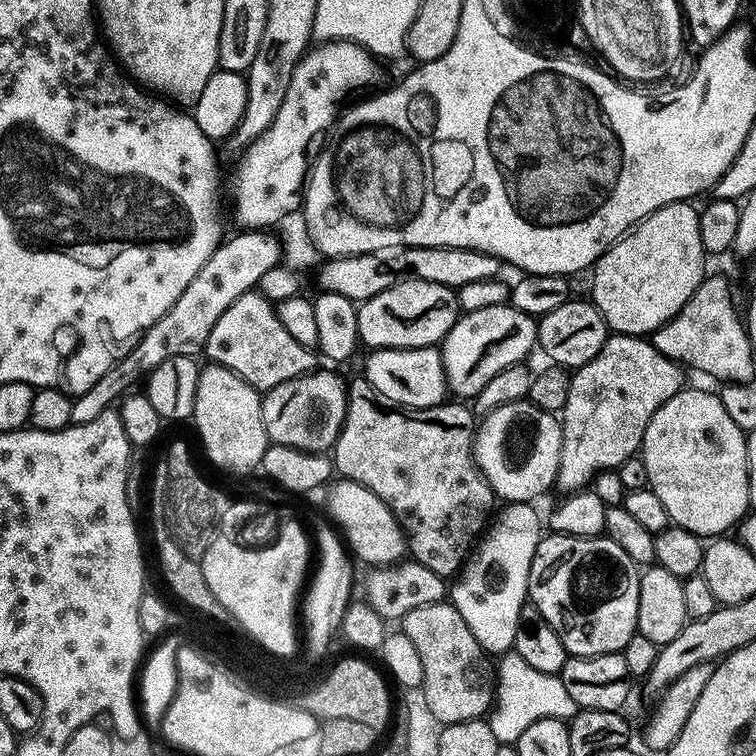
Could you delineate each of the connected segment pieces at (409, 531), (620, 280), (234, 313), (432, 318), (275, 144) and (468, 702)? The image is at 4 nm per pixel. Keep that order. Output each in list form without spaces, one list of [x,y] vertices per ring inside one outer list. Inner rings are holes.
[[[367,378],[351,381],[348,417],[334,449],[335,471],[386,502],[404,530],[411,559],[445,578],[455,577],[468,563],[498,508],[496,491],[476,466],[477,417],[471,407],[452,403],[439,408],[403,408],[382,398]]]
[[[691,203],[671,204],[658,210],[647,220],[636,225],[623,240],[618,241],[608,253],[594,265],[596,277],[592,280],[591,303],[604,316],[609,329],[621,336],[651,337],[660,328],[667,326],[682,310],[706,279],[704,260],[706,253],[702,246],[700,212],[692,209]]]
[[[259,291],[248,292],[214,326],[206,349],[207,359],[241,376],[251,388],[267,394],[291,380],[307,376],[317,367],[311,351],[294,342],[294,337],[286,326],[282,326],[277,305],[271,304]]]
[[[406,282],[365,301],[358,310],[361,343],[371,351],[437,347],[452,333],[462,313],[459,295],[432,282]]]
[[[338,42],[320,44],[305,55],[294,70],[286,102],[282,102],[282,110],[275,113],[270,130],[246,149],[248,157],[241,162],[240,177],[236,180],[236,216],[245,224],[245,229],[268,230],[271,224],[282,223],[291,212],[301,211],[310,175],[308,151],[312,143],[323,141],[331,133],[342,111],[339,104],[347,98],[348,92],[377,87],[374,80],[377,57],[362,56],[354,50],[354,44],[347,42],[344,42],[344,50],[348,56],[342,56],[342,68],[338,68]]]
[[[435,604],[414,610],[402,621],[402,632],[414,642],[425,671],[423,692],[441,725],[483,720],[494,707],[494,664],[470,634],[462,614],[451,604]]]

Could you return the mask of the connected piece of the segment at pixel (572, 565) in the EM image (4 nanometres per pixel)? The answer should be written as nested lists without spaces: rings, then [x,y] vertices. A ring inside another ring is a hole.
[[[548,534],[541,539],[538,554],[534,554],[534,566],[530,566],[528,599],[531,607],[536,607],[537,614],[541,616],[539,619],[552,628],[569,657],[594,658],[595,656],[614,654],[615,652],[623,654],[626,646],[630,646],[630,642],[638,635],[638,598],[640,597],[641,575],[641,569],[632,561],[630,554],[626,554],[626,550],[622,550],[622,546],[618,546],[618,542],[614,542],[610,538],[588,539],[586,537]]]

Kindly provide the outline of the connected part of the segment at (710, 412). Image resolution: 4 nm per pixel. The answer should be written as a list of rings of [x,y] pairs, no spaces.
[[[679,392],[670,398],[654,414],[650,426],[646,430],[642,460],[648,471],[650,491],[662,498],[662,506],[666,506],[668,519],[675,527],[684,528],[699,538],[720,538],[737,527],[749,515],[752,508],[750,498],[751,471],[748,469],[748,445],[745,443],[746,433],[742,431],[730,414],[726,414],[726,406],[722,406],[719,395],[713,392]]]

